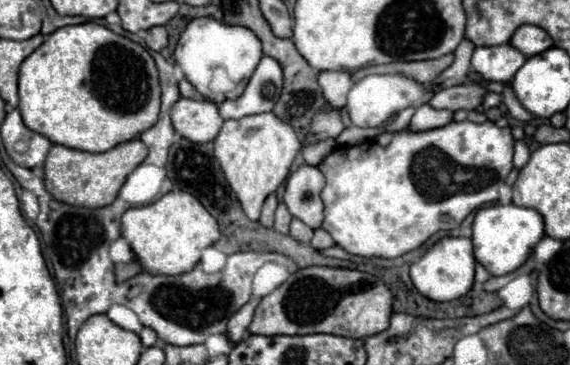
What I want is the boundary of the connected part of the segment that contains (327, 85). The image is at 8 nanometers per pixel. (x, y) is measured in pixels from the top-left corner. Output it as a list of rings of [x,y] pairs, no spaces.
[[[323,71],[319,73],[319,85],[327,101],[345,101],[347,91],[353,87],[353,81],[345,71]]]

